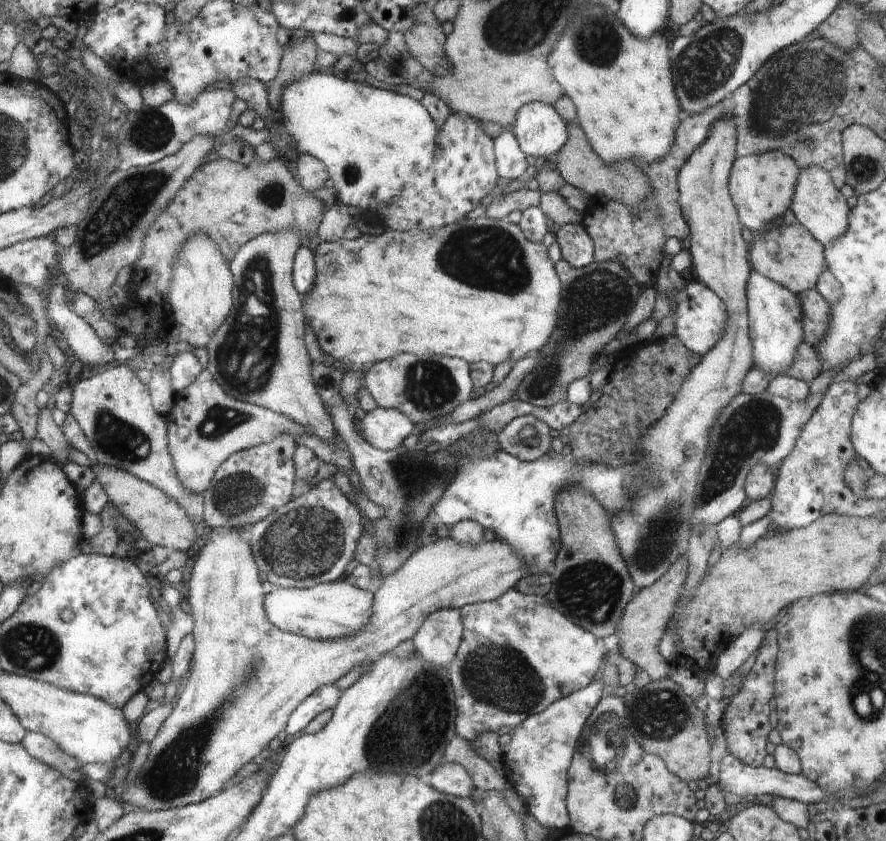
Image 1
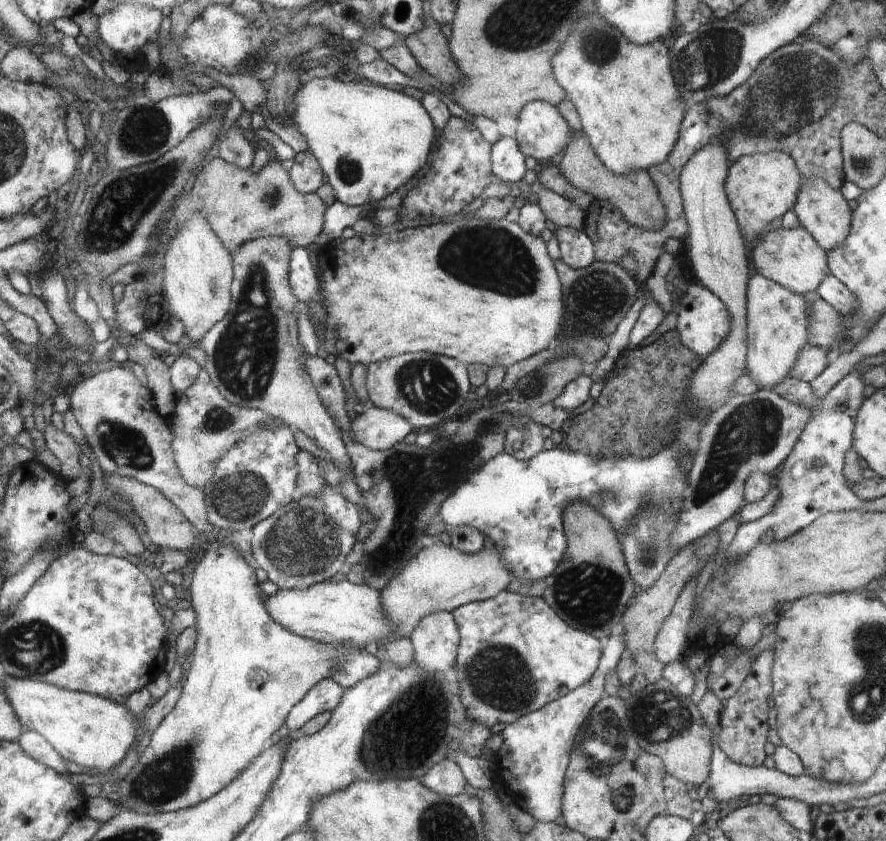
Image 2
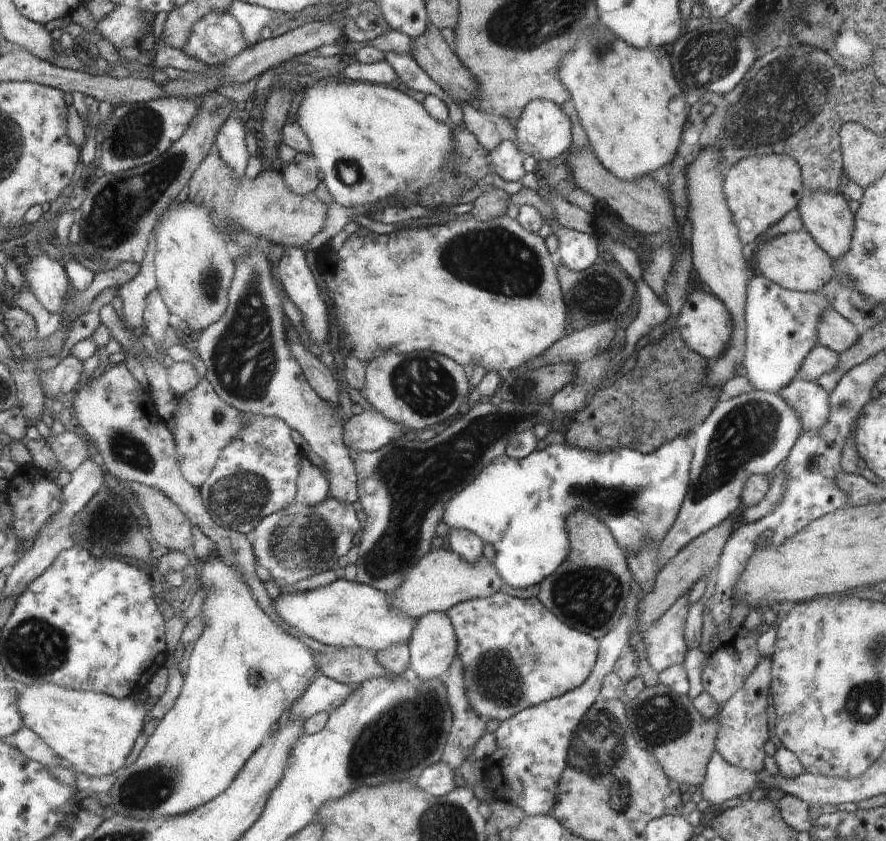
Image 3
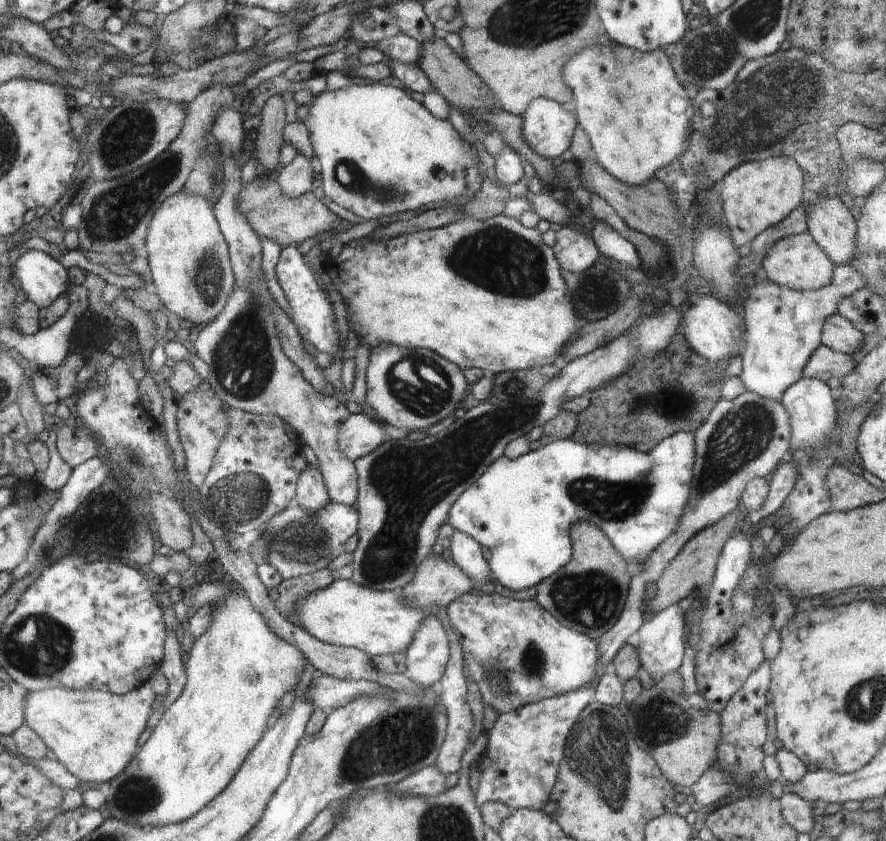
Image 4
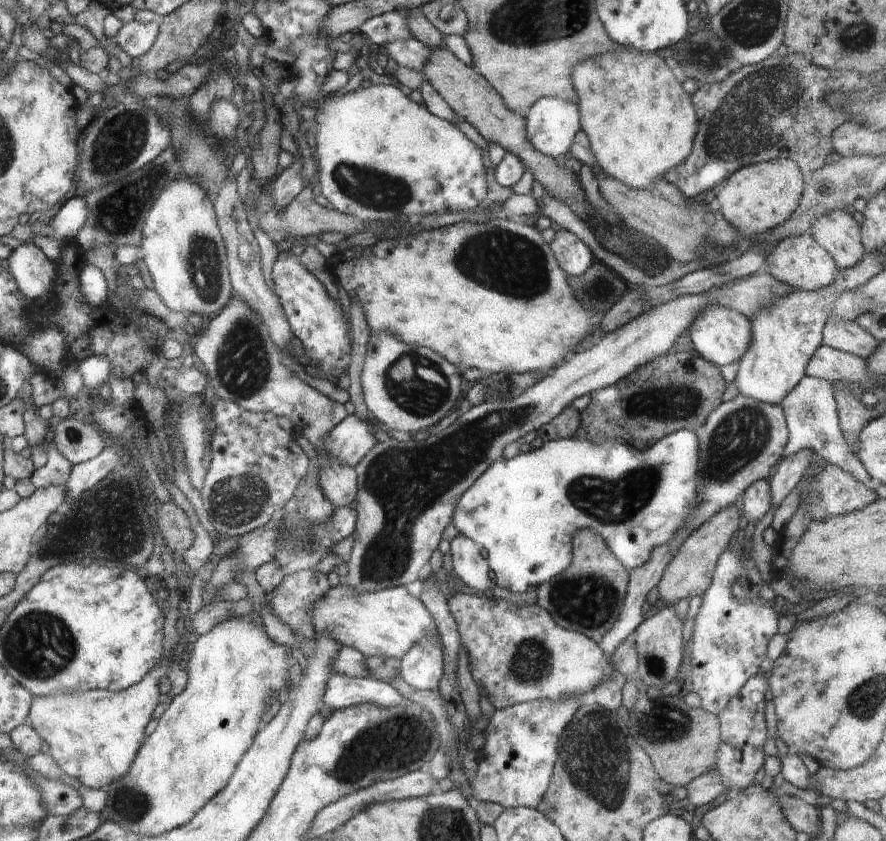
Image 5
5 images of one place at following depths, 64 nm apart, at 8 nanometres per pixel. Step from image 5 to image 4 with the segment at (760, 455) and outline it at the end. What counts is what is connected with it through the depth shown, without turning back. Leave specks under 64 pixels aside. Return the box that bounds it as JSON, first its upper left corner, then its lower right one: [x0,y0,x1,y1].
[476,390,791,810]

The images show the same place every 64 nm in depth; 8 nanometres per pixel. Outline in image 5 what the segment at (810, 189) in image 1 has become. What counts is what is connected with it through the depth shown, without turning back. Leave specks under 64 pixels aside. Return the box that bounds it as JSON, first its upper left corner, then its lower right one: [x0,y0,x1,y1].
[807,209,865,268]

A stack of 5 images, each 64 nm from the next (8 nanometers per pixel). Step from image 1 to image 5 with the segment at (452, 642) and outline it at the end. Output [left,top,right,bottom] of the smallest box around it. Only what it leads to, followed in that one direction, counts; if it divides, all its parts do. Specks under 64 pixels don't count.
[400,635,444,691]

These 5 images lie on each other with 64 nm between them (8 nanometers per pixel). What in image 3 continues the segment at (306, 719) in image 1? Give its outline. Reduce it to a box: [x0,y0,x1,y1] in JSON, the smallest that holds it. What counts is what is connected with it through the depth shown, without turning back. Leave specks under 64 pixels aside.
[290,675,352,719]

